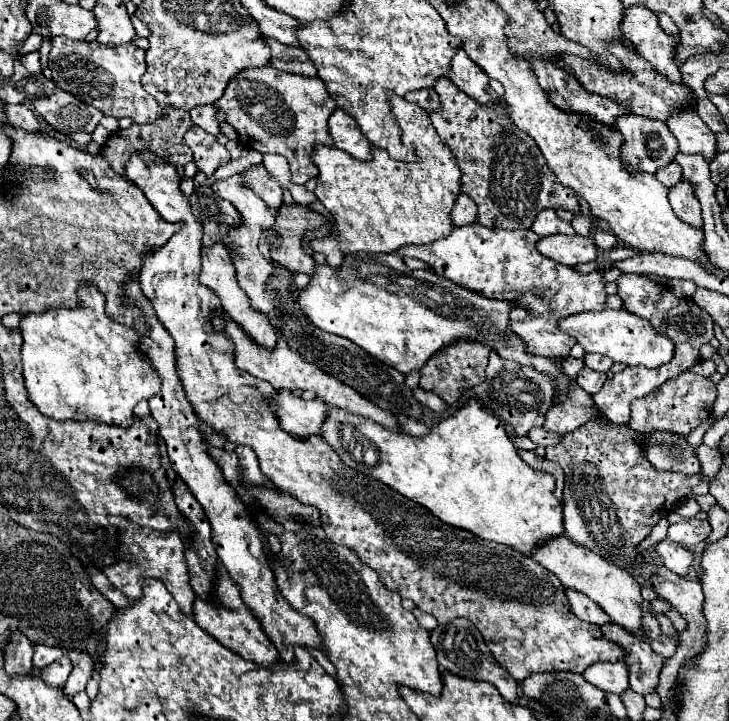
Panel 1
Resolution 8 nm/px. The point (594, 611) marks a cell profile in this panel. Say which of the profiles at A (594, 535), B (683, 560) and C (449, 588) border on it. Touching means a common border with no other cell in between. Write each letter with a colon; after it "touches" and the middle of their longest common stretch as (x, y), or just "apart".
A: apart
B: apart
C: touches (575, 614)

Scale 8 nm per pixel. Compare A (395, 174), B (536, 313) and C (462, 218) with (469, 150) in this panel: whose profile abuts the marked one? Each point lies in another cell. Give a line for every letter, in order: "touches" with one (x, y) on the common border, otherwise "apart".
A: touches (449, 149)
B: touches (501, 227)
C: touches (473, 201)

